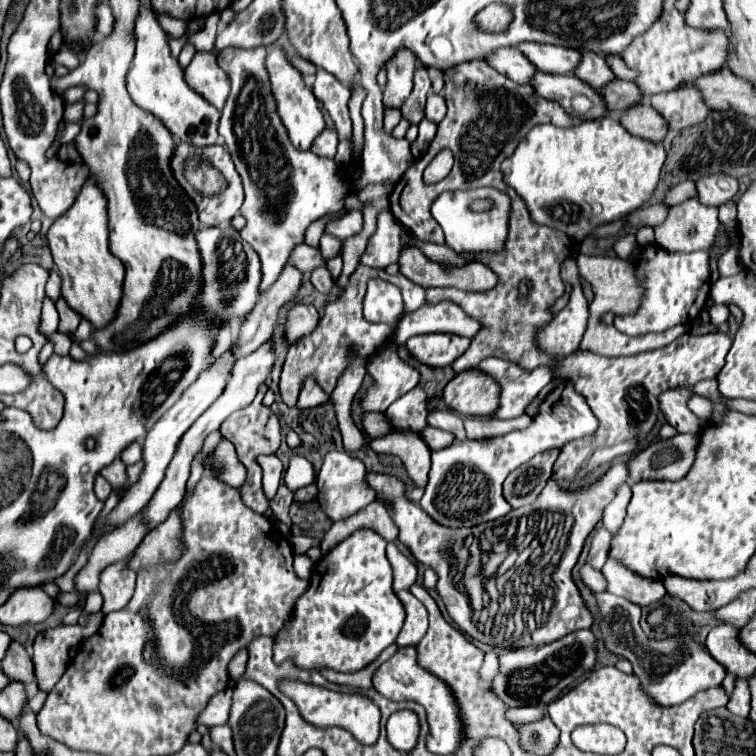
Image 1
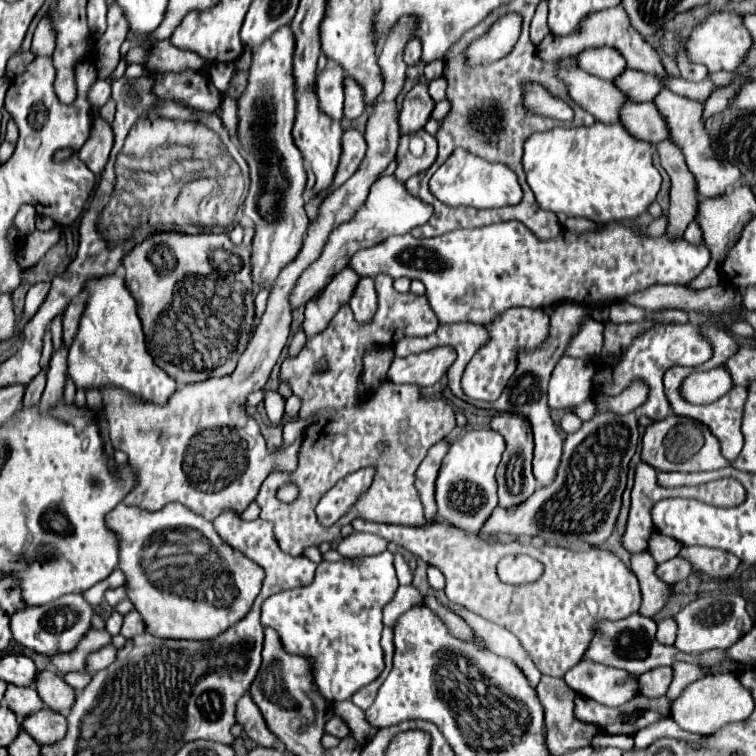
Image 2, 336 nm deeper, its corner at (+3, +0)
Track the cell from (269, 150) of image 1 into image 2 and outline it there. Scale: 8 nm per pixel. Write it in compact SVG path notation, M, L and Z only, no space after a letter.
M282 26L274 32L262 46L252 50L252 64L248 70L248 86L244 94L238 98L238 142L244 152L244 158L250 168L250 190L244 200L244 214L254 222L256 234L252 238L252 282L256 286L254 296L262 290L274 288L274 280L300 252L302 240L306 236L308 220L304 212L304 186L306 186L306 168L300 150L292 140L292 126L294 126L294 78L292 78L292 54L294 54L294 34L290 26Z

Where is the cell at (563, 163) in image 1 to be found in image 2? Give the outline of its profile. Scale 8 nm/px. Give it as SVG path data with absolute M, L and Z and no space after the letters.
M622 124L554 128L532 134L524 144L526 182L542 210L582 216L596 224L632 220L654 202L662 178L652 164L654 148L630 136Z

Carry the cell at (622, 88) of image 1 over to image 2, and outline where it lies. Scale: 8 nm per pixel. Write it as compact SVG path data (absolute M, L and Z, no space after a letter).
M662 88L658 92L658 96L654 98L654 104L656 104L658 112L662 114L662 118L666 120L666 126L670 130L670 138L682 148L684 158L686 158L686 166L696 180L696 192L700 196L714 198L738 184L738 178L740 178L738 168L730 166L730 162L726 159L718 159L715 156L714 148L710 146L710 138L708 138L704 124L702 124L702 108L704 106L700 102L690 100L690 98L682 98L682 96Z

